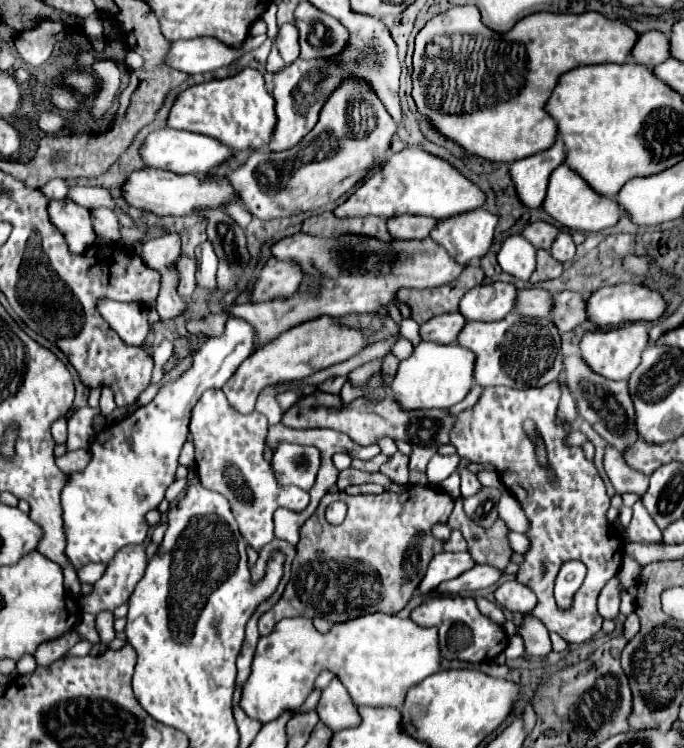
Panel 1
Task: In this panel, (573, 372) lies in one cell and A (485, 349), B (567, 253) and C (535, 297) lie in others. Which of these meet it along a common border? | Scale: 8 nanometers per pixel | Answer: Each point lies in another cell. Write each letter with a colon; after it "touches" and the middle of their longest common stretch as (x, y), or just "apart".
A: touches (562, 366)
B: apart
C: apart

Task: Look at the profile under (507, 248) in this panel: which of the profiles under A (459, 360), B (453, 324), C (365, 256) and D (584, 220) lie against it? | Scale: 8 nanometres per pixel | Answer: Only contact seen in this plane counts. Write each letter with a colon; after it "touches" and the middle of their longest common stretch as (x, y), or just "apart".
A: apart
B: apart
C: apart
D: apart

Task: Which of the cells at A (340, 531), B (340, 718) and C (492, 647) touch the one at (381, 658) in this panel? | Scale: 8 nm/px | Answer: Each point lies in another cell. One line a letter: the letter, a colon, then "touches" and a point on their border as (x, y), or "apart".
A: touches (365, 614)
B: touches (346, 690)
C: touches (436, 632)

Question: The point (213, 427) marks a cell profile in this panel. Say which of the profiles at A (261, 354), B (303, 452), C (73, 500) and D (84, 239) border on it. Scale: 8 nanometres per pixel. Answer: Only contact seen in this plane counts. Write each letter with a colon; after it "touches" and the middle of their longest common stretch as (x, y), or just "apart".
A: touches (233, 406)
B: touches (285, 484)
C: touches (197, 401)
D: apart

